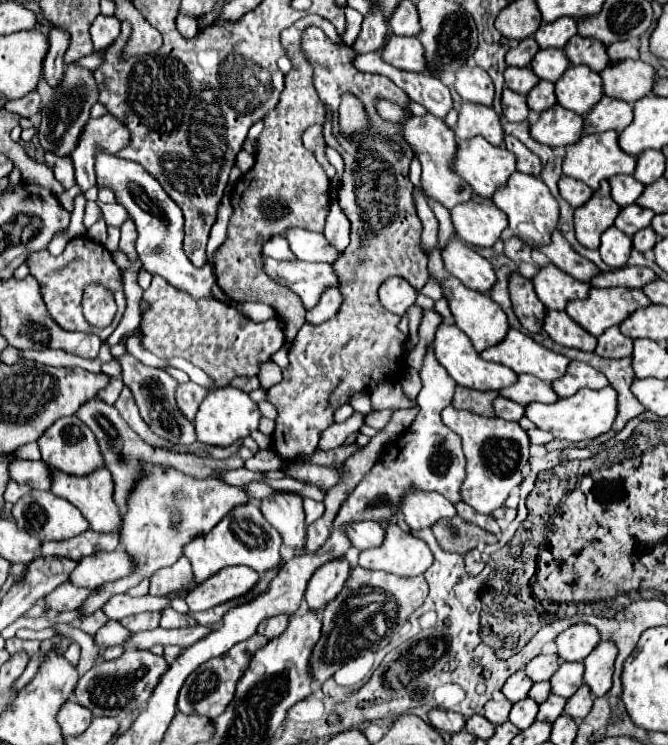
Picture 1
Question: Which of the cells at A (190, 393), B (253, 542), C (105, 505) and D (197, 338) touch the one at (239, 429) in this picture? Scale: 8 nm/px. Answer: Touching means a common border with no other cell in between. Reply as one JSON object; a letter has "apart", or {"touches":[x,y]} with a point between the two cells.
{"A":{"touches":[199,406]},"B":"apart","C":"apart","D":{"touches":[219,388]}}

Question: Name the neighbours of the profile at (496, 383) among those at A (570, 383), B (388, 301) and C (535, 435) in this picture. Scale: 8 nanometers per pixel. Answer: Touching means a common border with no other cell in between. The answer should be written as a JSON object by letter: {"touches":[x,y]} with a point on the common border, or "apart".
{"A":"apart","B":"apart","C":"apart"}

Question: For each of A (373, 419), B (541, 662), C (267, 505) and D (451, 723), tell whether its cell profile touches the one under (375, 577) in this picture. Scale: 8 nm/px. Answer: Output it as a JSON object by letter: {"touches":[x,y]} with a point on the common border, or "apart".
{"A":"apart","B":"apart","C":"apart","D":"apart"}

